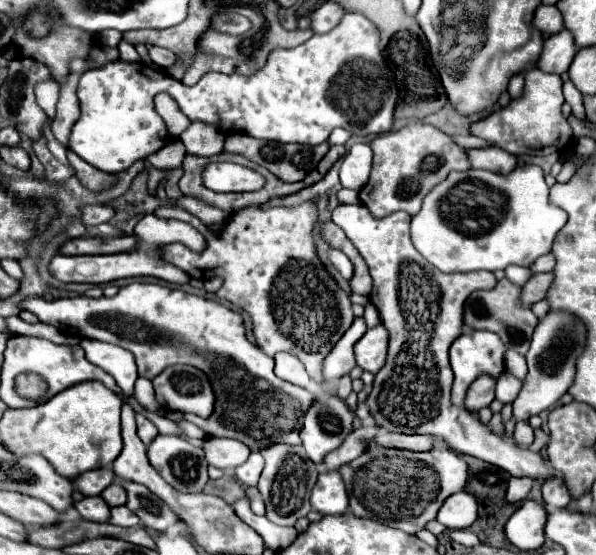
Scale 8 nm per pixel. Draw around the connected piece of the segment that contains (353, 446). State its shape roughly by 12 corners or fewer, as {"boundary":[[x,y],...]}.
{"boundary":[[378,426],[354,430],[338,450],[324,458],[328,470],[338,470],[366,450],[366,440]]}

